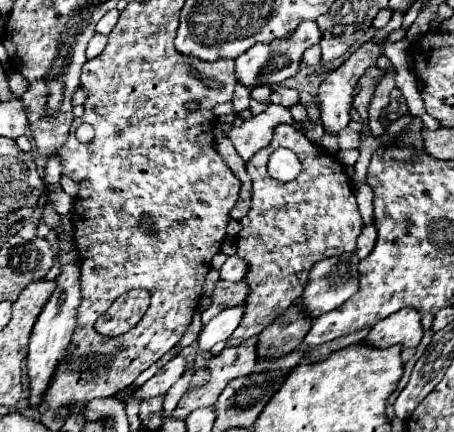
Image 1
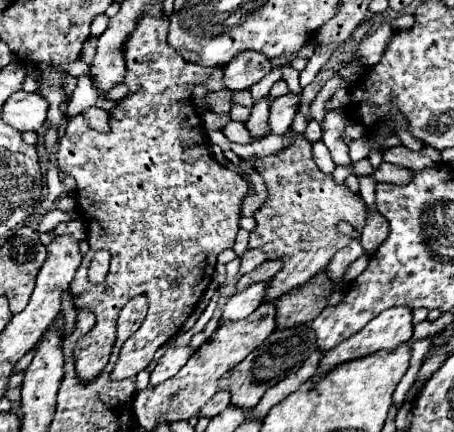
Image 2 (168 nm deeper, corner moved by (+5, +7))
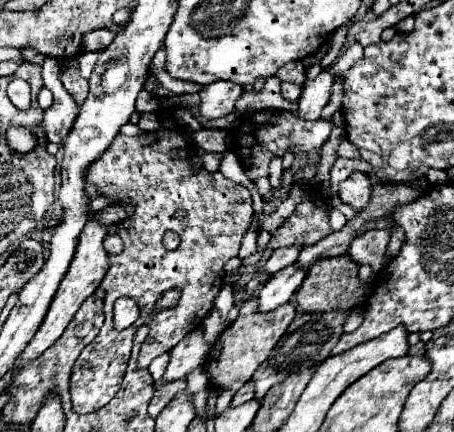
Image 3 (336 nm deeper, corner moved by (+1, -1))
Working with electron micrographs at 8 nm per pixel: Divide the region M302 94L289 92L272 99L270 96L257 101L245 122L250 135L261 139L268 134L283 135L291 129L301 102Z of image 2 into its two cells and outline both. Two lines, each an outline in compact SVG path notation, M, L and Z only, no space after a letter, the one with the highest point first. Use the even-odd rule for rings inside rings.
M289 92L284 96L272 99L268 116L270 134L283 135L291 129L299 110L301 95Z
M270 96L262 98L261 100L259 99L251 109L251 116L249 116L247 122L245 122L245 126L248 127L250 135L252 135L254 139L261 139L270 133L268 125L270 103L272 103Z

